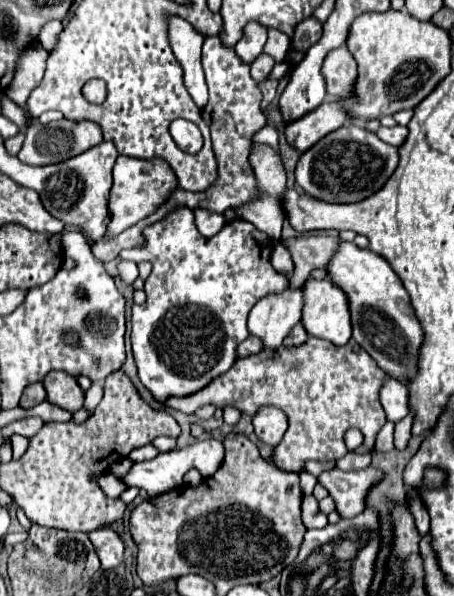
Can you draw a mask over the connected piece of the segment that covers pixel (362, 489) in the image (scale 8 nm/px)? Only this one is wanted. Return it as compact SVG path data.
M369 466L357 472L343 472L333 468L319 476L319 482L329 490L343 518L353 518L365 510L365 498L373 484L383 480L383 472Z

